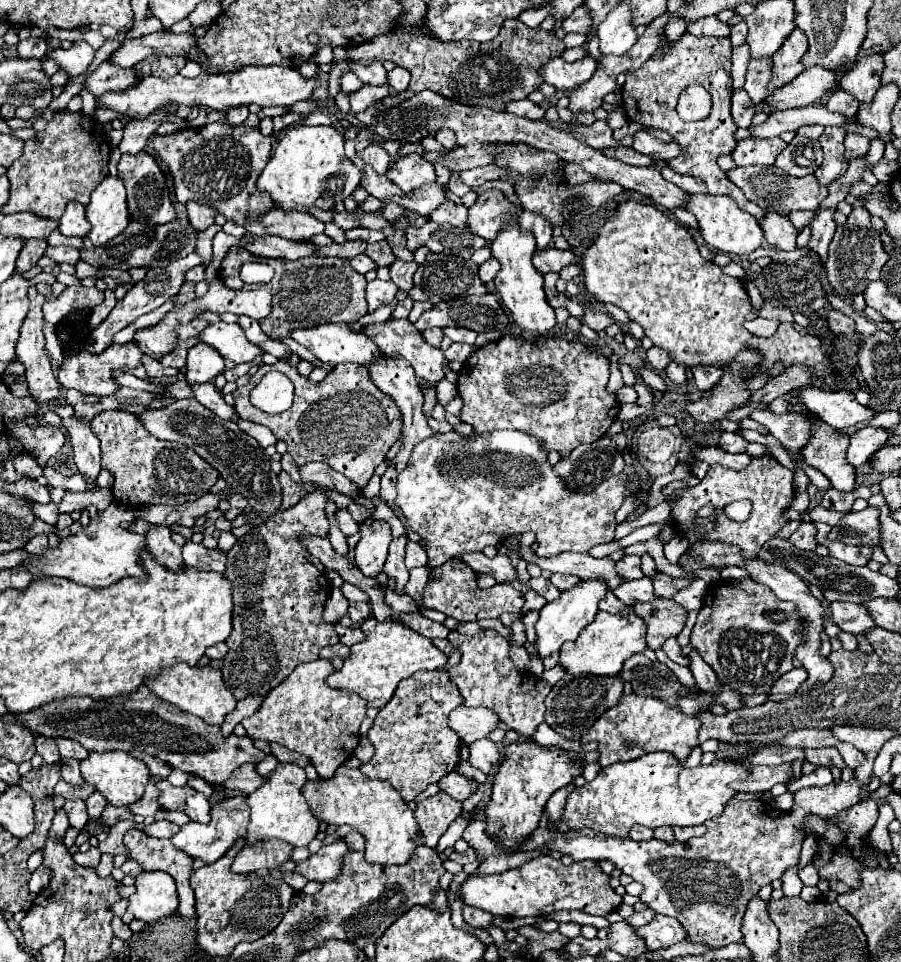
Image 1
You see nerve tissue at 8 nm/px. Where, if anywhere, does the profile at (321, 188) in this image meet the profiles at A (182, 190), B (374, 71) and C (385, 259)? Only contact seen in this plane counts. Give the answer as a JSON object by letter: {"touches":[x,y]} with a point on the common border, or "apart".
{"A":{"touches":[259,176]},"B":"apart","C":"apart"}

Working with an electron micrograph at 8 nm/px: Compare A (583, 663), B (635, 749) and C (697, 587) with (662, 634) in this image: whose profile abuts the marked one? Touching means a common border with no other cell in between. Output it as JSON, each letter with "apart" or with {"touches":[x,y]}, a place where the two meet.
{"A":{"touches":[646,625]},"B":"apart","C":{"touches":[681,605]}}

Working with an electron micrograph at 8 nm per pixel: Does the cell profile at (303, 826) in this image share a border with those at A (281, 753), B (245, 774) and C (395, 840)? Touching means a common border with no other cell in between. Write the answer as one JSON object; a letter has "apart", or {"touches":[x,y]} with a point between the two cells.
{"A":{"touches":[293,762]},"B":{"touches":[257,788]},"C":{"touches":[308,803]}}

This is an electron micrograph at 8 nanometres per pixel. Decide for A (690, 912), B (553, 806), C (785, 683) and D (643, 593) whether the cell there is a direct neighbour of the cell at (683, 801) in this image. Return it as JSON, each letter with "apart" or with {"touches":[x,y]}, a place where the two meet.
{"A":{"touches":[599,832]},"B":{"touches":[566,802]},"C":"apart","D":"apart"}

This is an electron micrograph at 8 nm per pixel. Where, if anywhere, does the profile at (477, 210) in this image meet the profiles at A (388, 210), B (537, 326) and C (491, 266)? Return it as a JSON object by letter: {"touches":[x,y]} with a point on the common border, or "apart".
{"A":"apart","B":{"touches":[498,230]},"C":"apart"}

